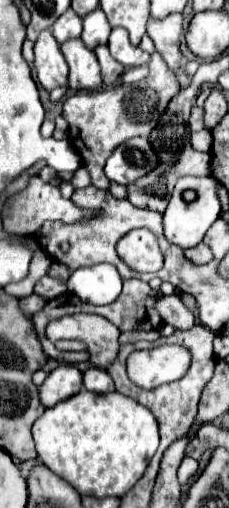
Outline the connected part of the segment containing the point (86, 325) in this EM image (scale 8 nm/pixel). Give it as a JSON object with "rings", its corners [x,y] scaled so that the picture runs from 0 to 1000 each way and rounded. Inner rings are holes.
{"rings":[[[314,618],[227,630],[201,642],[201,665],[245,669],[358,669],[384,681],[393,713],[428,724],[472,724],[515,701],[524,650],[428,618]]]}

